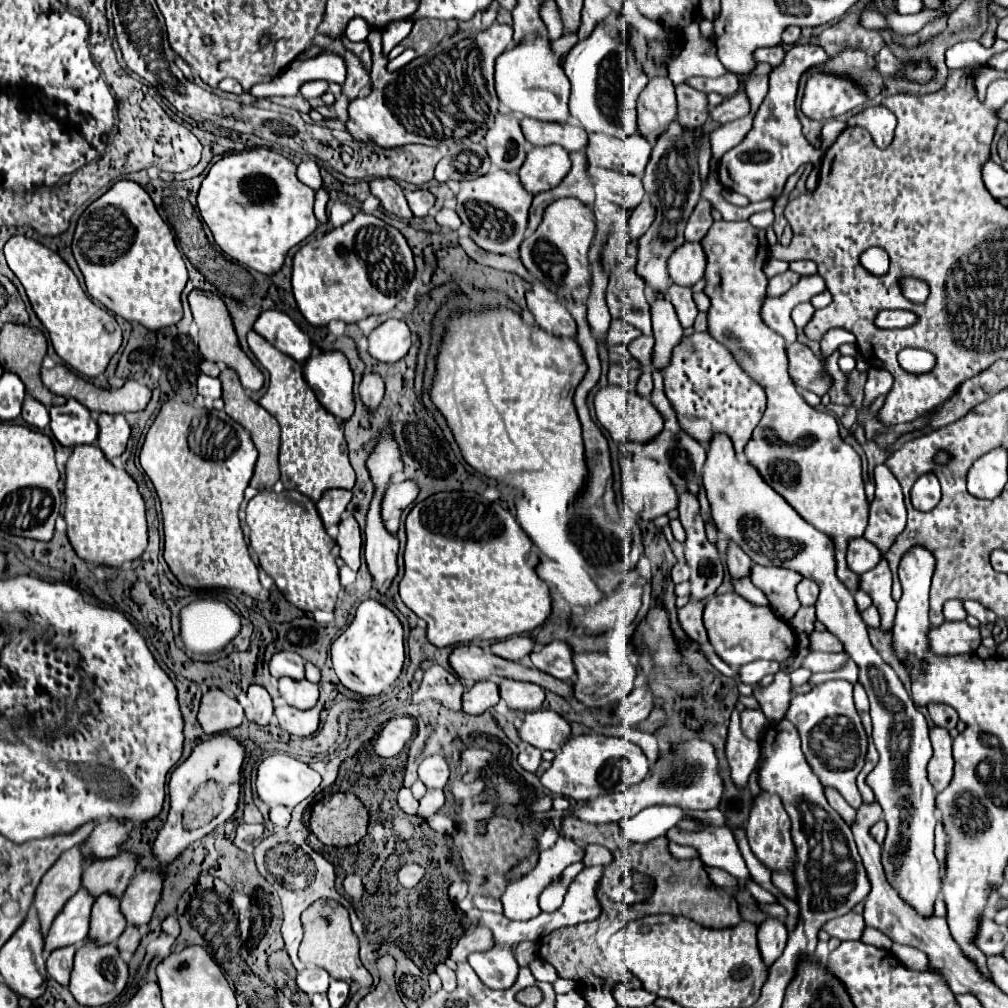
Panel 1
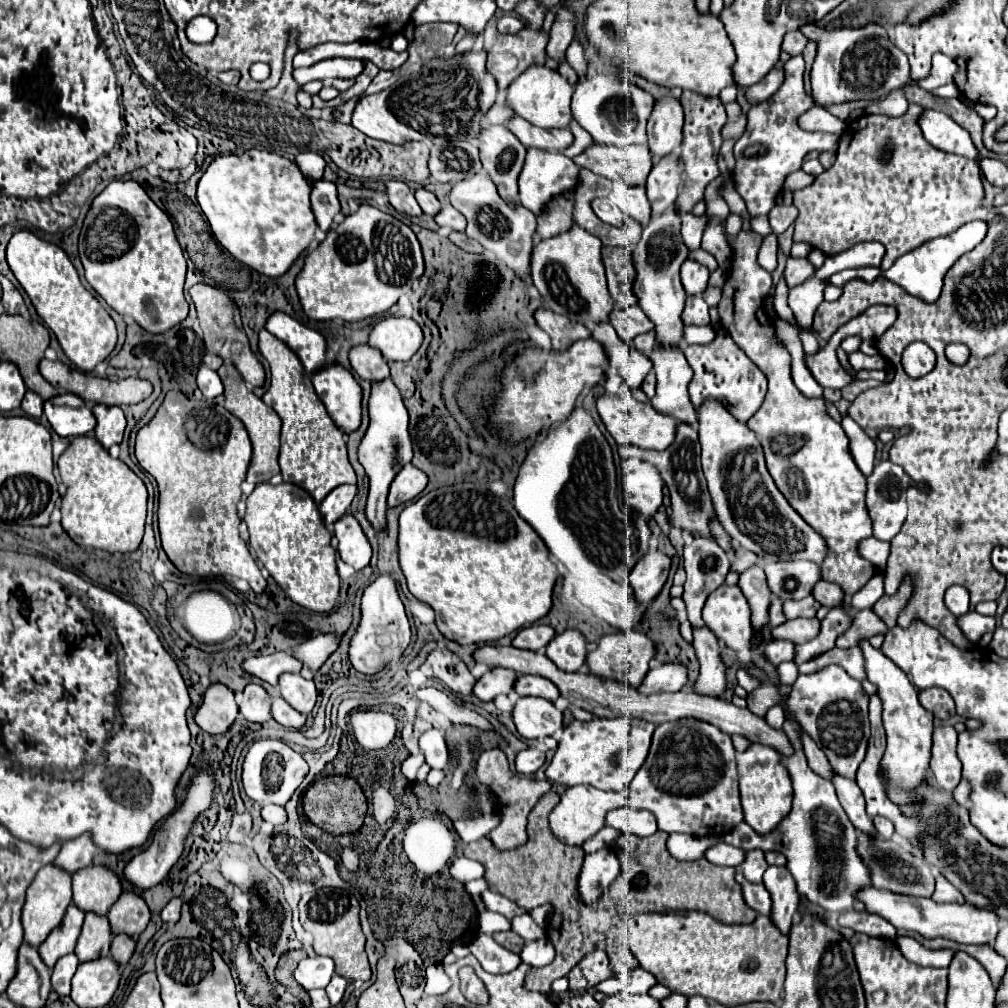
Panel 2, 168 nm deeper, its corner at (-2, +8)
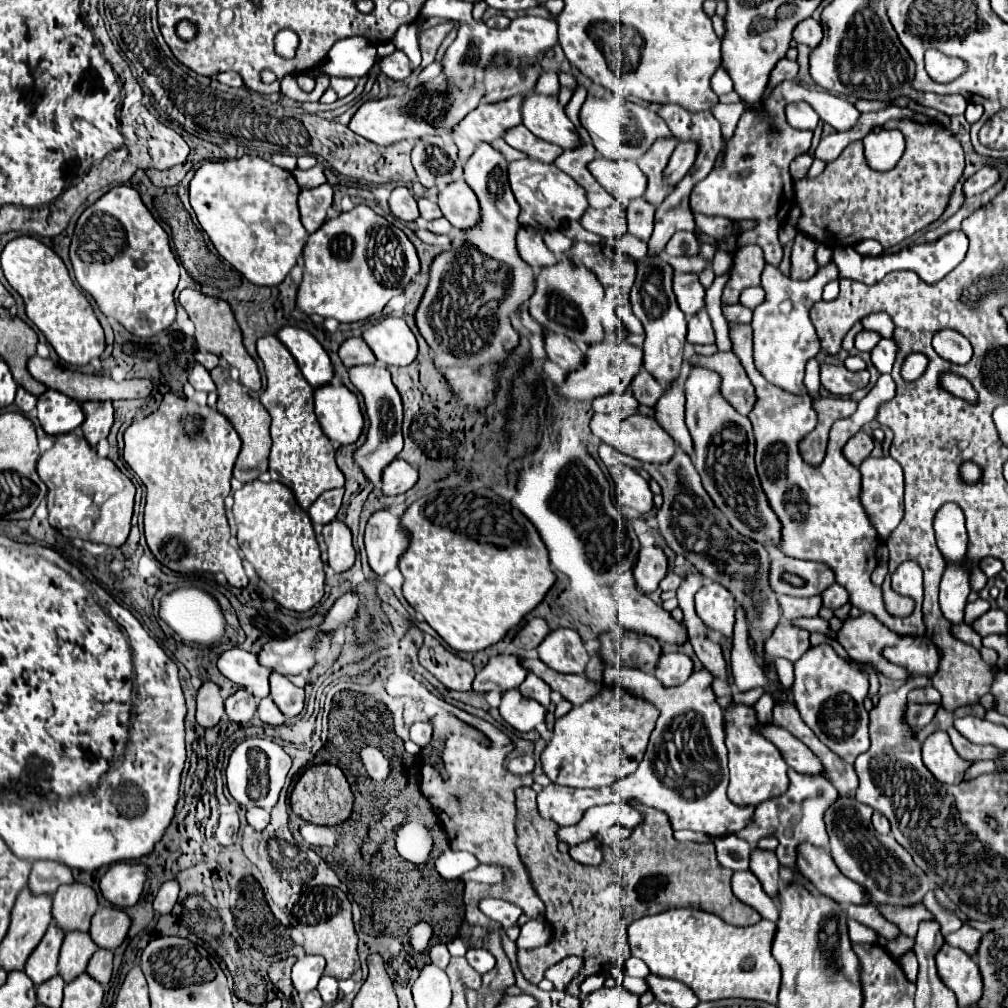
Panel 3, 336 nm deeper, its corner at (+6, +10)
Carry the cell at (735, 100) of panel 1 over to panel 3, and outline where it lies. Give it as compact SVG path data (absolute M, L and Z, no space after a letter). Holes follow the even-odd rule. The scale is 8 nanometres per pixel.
M783 58L783 60L779 60L777 66L773 68L767 88L771 90L771 88L775 88L779 82L783 82L783 80L791 80L791 78L795 78L795 76L797 76L797 62L795 62L795 60L787 60L787 58Z

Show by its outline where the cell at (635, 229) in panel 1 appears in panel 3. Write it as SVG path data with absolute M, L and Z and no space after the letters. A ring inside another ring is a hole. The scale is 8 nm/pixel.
M679 142L667 162L667 170L663 170L663 174L667 174L667 182L671 182L671 186L675 186L685 174L687 170L693 166L697 156L697 144L695 142Z

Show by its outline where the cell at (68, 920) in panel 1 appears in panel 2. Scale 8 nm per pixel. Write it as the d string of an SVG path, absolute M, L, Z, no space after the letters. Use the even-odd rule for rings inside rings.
M73 904L67 908L65 912L65 918L61 922L61 926L57 926L49 936L47 940L37 948L43 964L53 970L55 962L65 956L65 954L71 954L75 950L75 942L79 938L79 932L81 932L81 926L83 926L83 912L79 912L79 908L75 908Z

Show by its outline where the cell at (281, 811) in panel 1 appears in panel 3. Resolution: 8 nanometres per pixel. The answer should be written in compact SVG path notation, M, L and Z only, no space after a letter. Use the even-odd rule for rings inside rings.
M249 808L247 810L247 822L255 830L263 830L269 824L269 812L267 810L259 810L259 808Z

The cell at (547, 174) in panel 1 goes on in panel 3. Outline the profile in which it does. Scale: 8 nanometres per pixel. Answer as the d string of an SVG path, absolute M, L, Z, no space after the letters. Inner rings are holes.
M523 158L509 164L509 184L511 190L521 206L519 224L537 228L541 232L555 230L561 226L563 220L579 220L581 214L587 210L587 198L585 190L563 170L559 170L555 164L535 162L533 158Z

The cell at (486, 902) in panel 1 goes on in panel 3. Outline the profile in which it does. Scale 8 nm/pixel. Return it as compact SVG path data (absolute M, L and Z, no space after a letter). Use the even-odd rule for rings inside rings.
M483 898L479 902L479 910L489 916L491 920L499 922L503 928L509 928L517 922L517 918L523 914L523 910L511 902L497 900L497 898Z

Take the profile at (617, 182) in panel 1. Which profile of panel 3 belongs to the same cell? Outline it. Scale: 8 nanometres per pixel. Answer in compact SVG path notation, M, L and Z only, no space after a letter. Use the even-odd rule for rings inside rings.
M645 196L643 198L633 198L627 206L627 222L629 222L629 234L649 240L653 232L653 214L655 206L651 206Z

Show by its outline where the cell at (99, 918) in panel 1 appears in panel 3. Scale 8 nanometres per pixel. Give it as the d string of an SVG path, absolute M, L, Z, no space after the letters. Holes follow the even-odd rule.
M73 930L71 934L65 934L61 956L59 956L59 974L65 978L65 982L71 982L75 976L87 970L87 962L95 954L97 946L91 942L89 932Z

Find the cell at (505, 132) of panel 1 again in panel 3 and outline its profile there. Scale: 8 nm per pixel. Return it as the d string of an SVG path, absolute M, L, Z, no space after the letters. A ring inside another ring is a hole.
M481 142L477 150L465 164L465 182L475 190L481 204L481 224L471 230L457 232L453 236L453 248L441 252L431 264L431 280L417 310L417 326L427 344L437 354L437 364L443 366L445 378L451 390L459 396L461 406L477 406L483 408L493 398L493 384L485 384L479 376L481 368L495 366L503 354L503 344L515 332L509 320L509 312L517 310L523 302L527 302L535 290L533 270L521 260L515 248L515 234L519 230L519 204L507 182L507 166L505 156L493 148L489 142ZM477 254L491 260L477 260Z

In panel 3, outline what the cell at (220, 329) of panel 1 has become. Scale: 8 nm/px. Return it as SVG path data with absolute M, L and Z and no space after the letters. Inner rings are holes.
M193 288L181 290L179 304L185 308L189 318L195 322L195 340L197 340L199 350L205 350L205 352L211 352L219 358L225 358L229 362L229 366L239 372L241 384L247 386L249 390L257 392L261 388L261 376L259 376L255 360L247 354L247 350L241 342L241 330L237 326L237 320L233 316L233 312L231 312L231 306L221 298L207 296L201 290L193 290Z

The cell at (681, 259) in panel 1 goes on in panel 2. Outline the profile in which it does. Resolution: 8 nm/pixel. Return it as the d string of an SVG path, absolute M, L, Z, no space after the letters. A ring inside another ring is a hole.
M685 260L683 268L681 268L681 282L689 296L703 294L707 288L707 282L709 282L709 270L693 260Z

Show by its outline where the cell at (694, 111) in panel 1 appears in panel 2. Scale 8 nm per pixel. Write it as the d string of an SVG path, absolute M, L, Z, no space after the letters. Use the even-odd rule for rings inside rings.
M683 92L681 106L685 110L683 144L681 144L681 156L683 156L683 166L685 166L685 184L683 184L683 192L679 194L673 208L679 214L687 214L693 210L693 206L697 202L703 200L705 186L719 176L717 154L719 154L719 148L723 142L721 128L727 122L727 114L725 114L725 106L721 100L707 100L705 96L699 96L697 92Z

